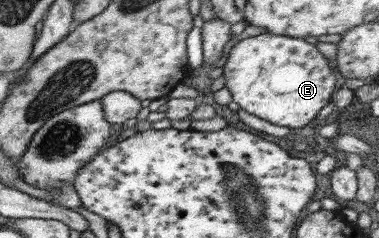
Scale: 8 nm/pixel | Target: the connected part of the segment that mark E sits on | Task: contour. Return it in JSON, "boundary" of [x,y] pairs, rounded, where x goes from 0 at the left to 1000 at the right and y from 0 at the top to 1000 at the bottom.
{"boundary":[[[707,134],[628,172],[607,206],[588,286],[594,370],[639,462],[770,542],[792,542],[852,487],[894,324],[823,168]]]}

